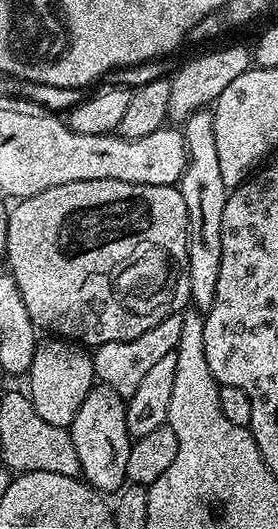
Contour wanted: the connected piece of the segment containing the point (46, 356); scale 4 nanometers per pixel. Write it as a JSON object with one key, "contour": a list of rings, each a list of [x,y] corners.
{"contour":[[[56,337],[47,340],[35,348],[33,363],[27,374],[31,387],[29,396],[41,419],[54,426],[68,428],[80,410],[85,395],[94,388],[94,358],[84,346],[76,342]]]}

